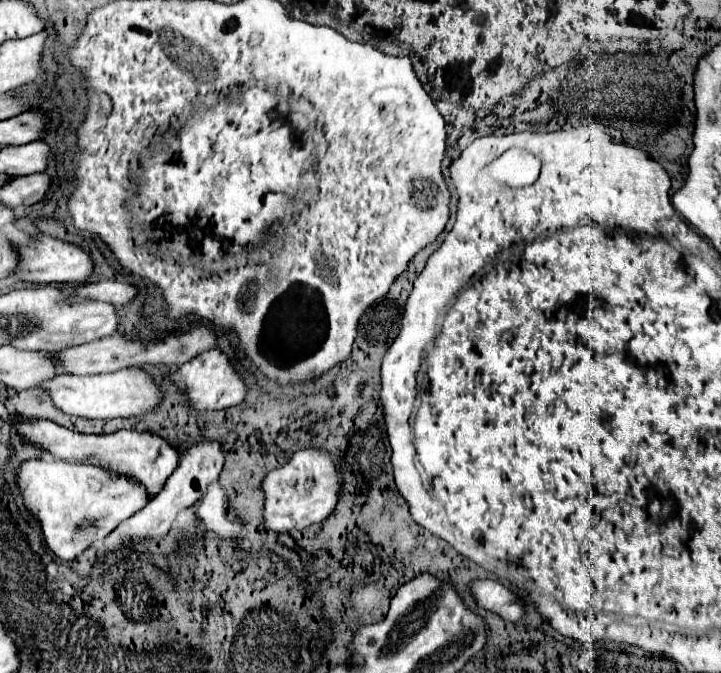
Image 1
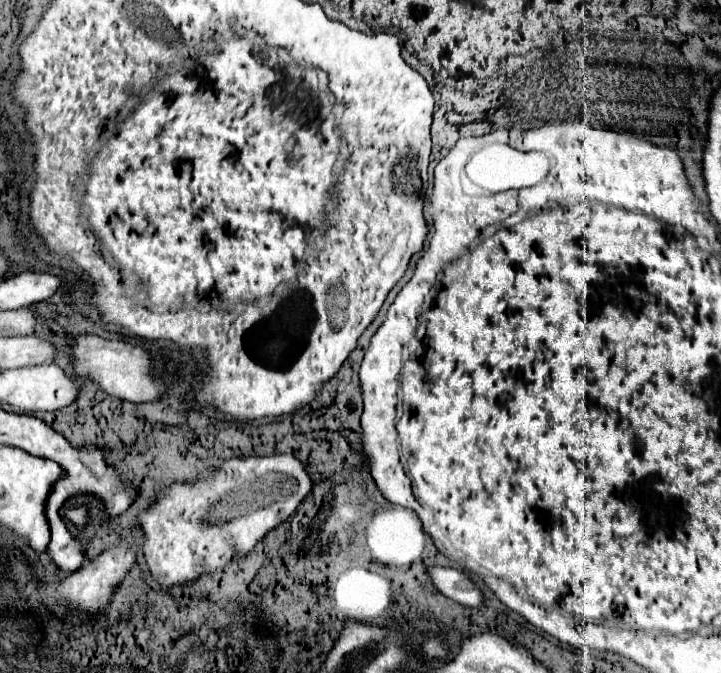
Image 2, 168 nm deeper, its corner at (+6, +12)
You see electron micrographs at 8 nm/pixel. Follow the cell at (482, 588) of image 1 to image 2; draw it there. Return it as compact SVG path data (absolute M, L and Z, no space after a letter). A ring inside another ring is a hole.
M429 568L433 584L447 598L463 604L479 608L485 602L483 592L473 584L471 576L459 568Z

